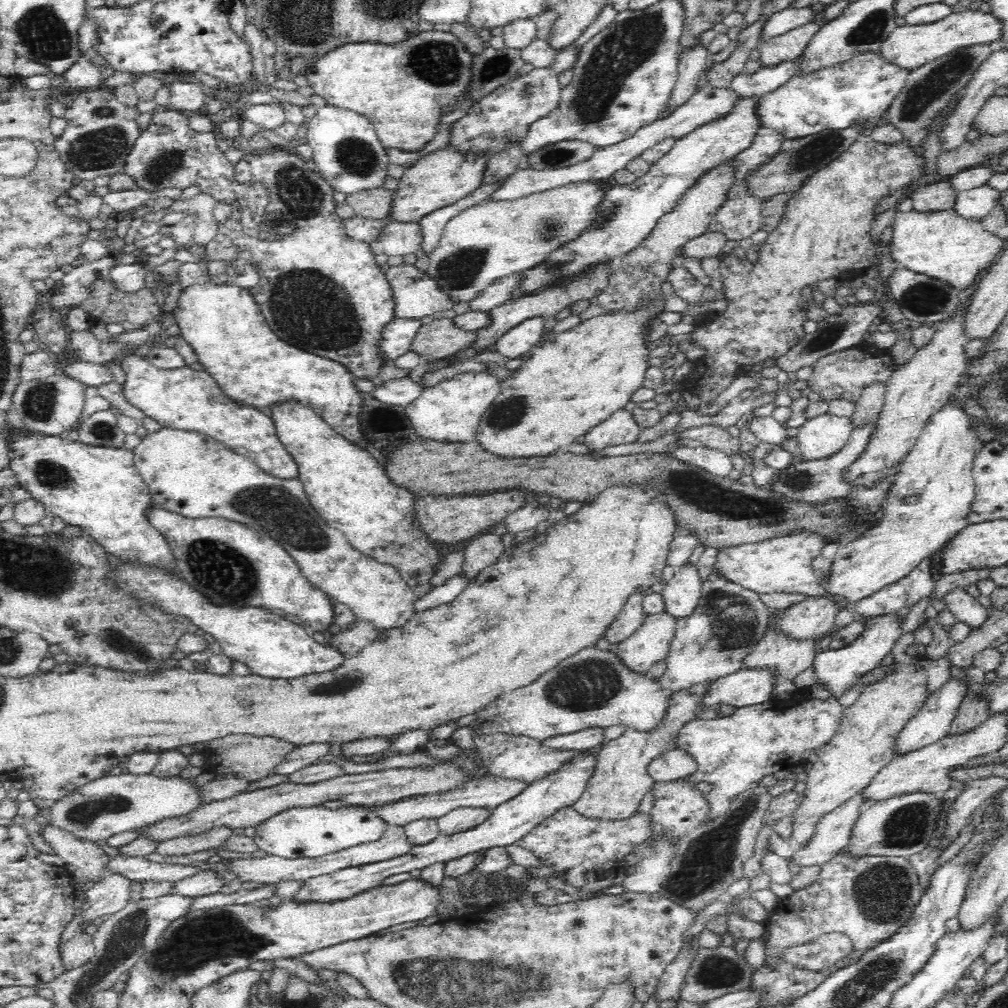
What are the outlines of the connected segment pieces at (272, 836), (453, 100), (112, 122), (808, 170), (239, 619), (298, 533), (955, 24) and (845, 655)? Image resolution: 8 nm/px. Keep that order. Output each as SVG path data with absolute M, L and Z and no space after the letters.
M344 804L337 809L324 805L292 807L271 816L256 826L254 840L259 853L286 858L317 859L332 852L344 851L382 838L389 823L378 809Z
M424 31L398 44L348 44L338 47L311 69L306 78L314 93L328 101L328 105L365 116L375 127L377 136L386 149L402 152L422 152L441 130L442 118L470 95L473 54L450 31Z
M101 87L74 93L74 102L64 118L67 126L56 138L54 151L78 182L92 182L100 176L124 173L128 155L141 134L136 124L136 108L122 106L112 90Z
M860 127L848 128L844 131L826 129L803 138L785 139L778 152L752 167L745 174L741 182L742 189L750 199L762 202L767 202L779 195L787 195L788 199L793 198L814 172L824 168L837 155L849 148L850 144L857 142L861 131Z
M115 560L115 562L119 564L119 572L122 573L122 585L132 586L134 592L137 592L144 599L157 602L167 612L182 614L192 621L192 623L196 624L198 628L202 628L204 632L209 632L218 641L223 653L229 656L234 662L240 662L240 664L248 666L251 674L266 679L300 679L306 676L325 674L325 672L334 672L336 668L340 668L344 664L344 660L347 657L341 648L336 648L330 644L320 644L320 642L314 640L312 634L297 622L292 623L284 617L255 607L242 609L216 607L210 604L208 599L204 598L202 594L195 592L188 584L184 583L181 577L174 580L167 580L162 573L142 571L142 569L130 567L130 564L120 563L118 560Z
M164 427L141 438L140 444L133 450L133 455L136 468L150 489L154 504L162 510L190 520L226 519L269 535L297 561L305 578L314 588L331 596L334 602L350 608L360 621L379 631L400 628L414 615L418 600L410 586L402 579L400 572L391 564L377 562L358 552L339 530L328 526L312 506L299 478L275 479L260 470L249 458L232 452L209 436Z
M970 8L960 12L953 12L939 21L930 24L911 25L906 22L903 26L898 26L888 40L882 44L880 55L885 60L916 70L919 66L934 62L941 56L946 56L950 52L956 52L960 48L972 48L972 46L986 46L1001 43L1005 35L1005 24L992 12L982 12L979 8Z
M902 608L898 612L886 612L880 615L862 616L858 622L862 625L859 635L844 648L830 649L826 652L819 652L813 660L813 668L817 674L817 683L825 686L826 690L835 692L837 696L842 696L846 690L859 685L861 677L878 666L884 656L890 654L890 649L900 640L904 634L904 624L906 624L909 608Z

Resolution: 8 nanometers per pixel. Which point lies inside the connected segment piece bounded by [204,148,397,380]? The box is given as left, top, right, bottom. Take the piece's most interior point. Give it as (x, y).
(322, 291)

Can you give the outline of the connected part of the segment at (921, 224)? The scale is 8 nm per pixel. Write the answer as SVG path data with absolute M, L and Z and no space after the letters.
M955 208L943 209L942 211L920 212L912 209L905 212L903 209L892 214L890 218L890 230L892 230L891 243L888 245L889 253L898 269L908 269L914 272L927 274L954 285L962 292L974 284L990 262L996 257L1006 240L992 235L982 226L982 219L967 219L962 217Z

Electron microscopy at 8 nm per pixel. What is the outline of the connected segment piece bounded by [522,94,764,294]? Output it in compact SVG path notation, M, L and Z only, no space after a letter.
M763 96L739 97L727 114L713 118L706 124L690 130L677 138L671 150L665 152L651 164L650 170L628 185L616 185L607 193L598 224L590 226L578 240L559 248L544 264L526 273L522 294L542 285L553 283L558 277L571 275L588 265L605 260L617 260L622 253L638 246L652 232L658 220L671 212L683 194L711 168L732 161L742 152L748 151L763 130L759 107Z

